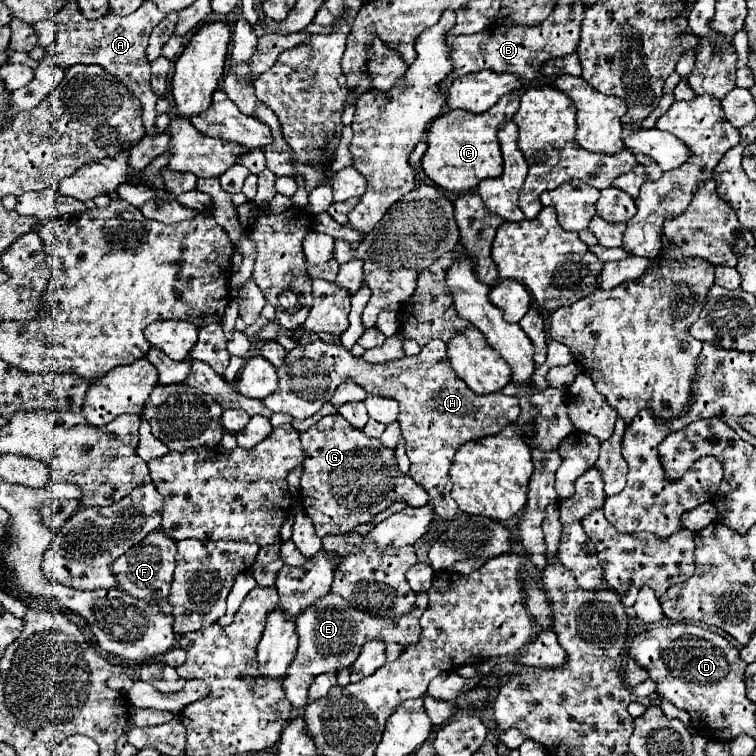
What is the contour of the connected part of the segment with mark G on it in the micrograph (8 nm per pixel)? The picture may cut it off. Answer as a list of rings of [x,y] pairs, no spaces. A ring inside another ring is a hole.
[[[339,413],[323,417],[301,433],[301,445],[305,449],[301,475],[303,509],[311,517],[319,537],[347,533],[361,523],[369,523],[377,513],[399,501],[411,507],[423,507],[429,501],[425,489],[399,471],[393,449],[385,449],[379,439],[367,437],[361,429],[351,427]]]

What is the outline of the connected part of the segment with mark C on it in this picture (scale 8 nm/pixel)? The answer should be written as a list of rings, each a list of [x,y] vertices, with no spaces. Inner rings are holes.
[[[507,93],[485,113],[469,113],[463,109],[449,111],[439,115],[429,131],[427,131],[427,145],[425,157],[421,159],[425,175],[443,191],[453,195],[463,195],[475,191],[479,181],[489,177],[499,177],[503,173],[503,157],[501,147],[497,141],[497,131],[505,121],[509,121],[515,111],[519,109],[519,95]]]

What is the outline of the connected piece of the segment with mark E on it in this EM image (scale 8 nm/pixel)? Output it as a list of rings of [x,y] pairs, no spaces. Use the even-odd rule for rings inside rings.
[[[329,593],[327,597],[319,599],[315,605],[311,605],[305,613],[301,613],[295,619],[295,633],[299,637],[299,649],[282,681],[286,699],[289,699],[289,703],[297,709],[305,707],[307,689],[313,677],[319,673],[337,671],[341,667],[353,665],[365,641],[371,641],[373,637],[385,641],[385,649],[387,649],[385,655],[389,661],[397,659],[409,645],[415,645],[419,641],[421,637],[419,617],[427,609],[427,601],[429,601],[427,593],[417,593],[415,611],[411,615],[397,617],[397,619],[383,619],[383,617],[371,617],[369,613],[355,609],[353,605],[349,605],[349,601],[345,601],[343,597],[335,593]]]

